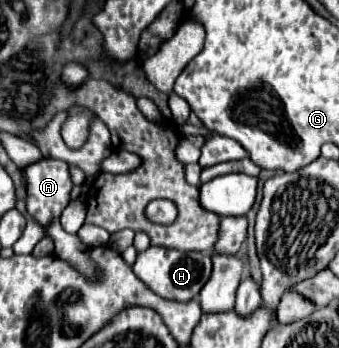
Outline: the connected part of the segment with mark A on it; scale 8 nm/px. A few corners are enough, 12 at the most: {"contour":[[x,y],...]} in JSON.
{"contour":[[69,166],[25,168],[27,212],[43,224],[69,204]]}

